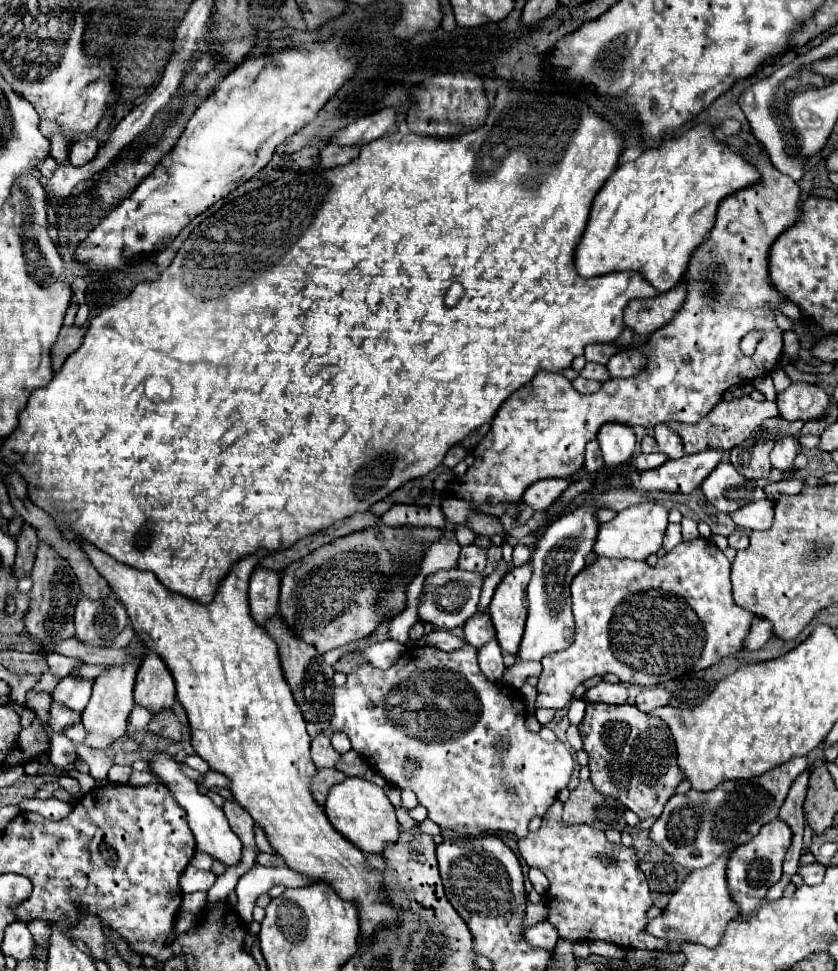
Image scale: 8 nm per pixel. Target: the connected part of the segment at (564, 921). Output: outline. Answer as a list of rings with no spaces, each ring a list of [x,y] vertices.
[[[556,799],[542,817],[542,827],[536,833],[518,839],[518,851],[528,867],[536,867],[548,877],[548,923],[558,929],[562,939],[570,943],[600,939],[620,947],[668,949],[668,941],[646,933],[650,921],[646,911],[654,901],[632,845],[612,843],[606,839],[604,831],[592,829],[592,825],[564,825],[562,801]]]

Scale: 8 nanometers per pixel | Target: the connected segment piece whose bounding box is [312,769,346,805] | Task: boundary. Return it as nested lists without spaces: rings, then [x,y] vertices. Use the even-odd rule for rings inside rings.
[[[318,769],[312,777],[312,795],[314,795],[314,801],[318,805],[324,805],[326,801],[326,795],[328,795],[328,789],[340,781],[344,781],[344,773],[336,771],[336,769]]]

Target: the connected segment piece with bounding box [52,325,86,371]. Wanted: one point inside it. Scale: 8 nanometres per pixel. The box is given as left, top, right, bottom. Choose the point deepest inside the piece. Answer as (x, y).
(71, 337)

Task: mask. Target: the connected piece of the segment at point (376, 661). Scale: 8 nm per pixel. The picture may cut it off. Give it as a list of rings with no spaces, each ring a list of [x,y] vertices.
[[[382,641],[382,643],[374,643],[370,647],[366,647],[364,651],[360,651],[360,655],[370,663],[374,665],[376,669],[388,669],[392,667],[398,659],[400,659],[400,653],[404,653],[404,645],[402,643],[396,643],[396,641]]]

